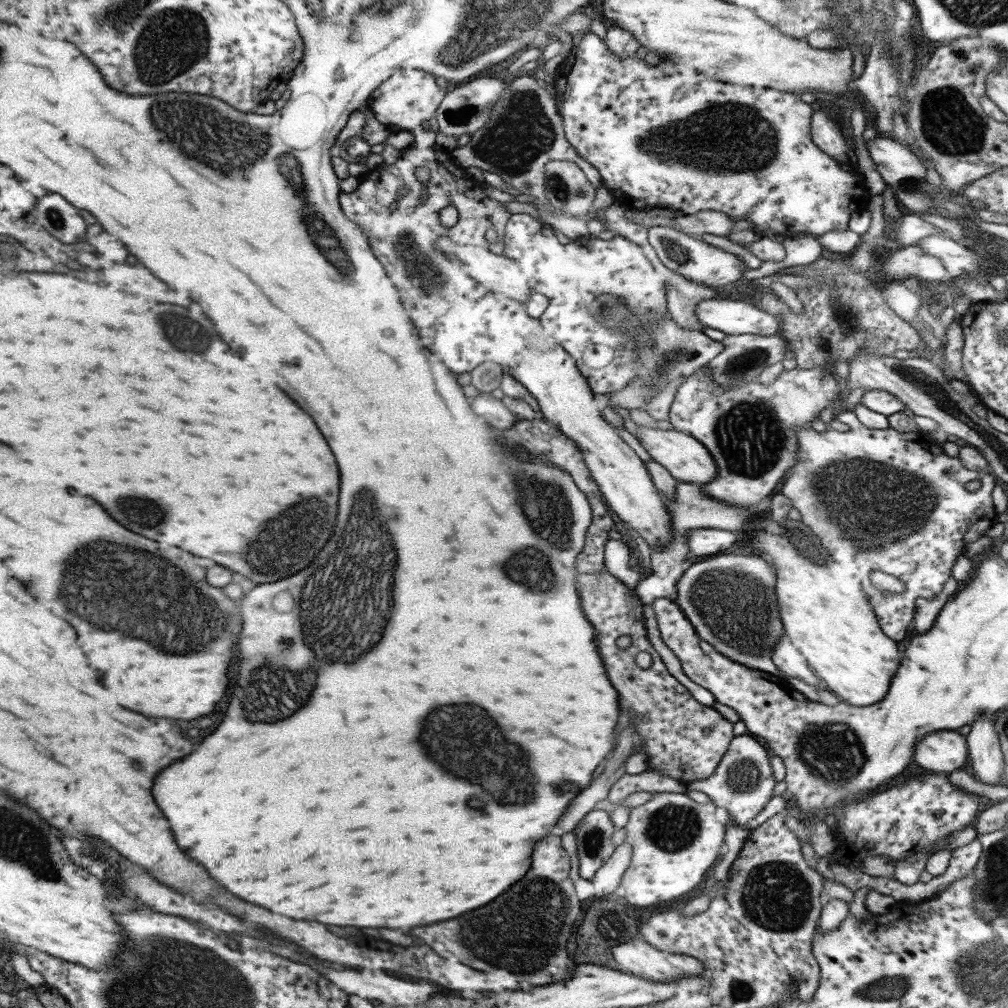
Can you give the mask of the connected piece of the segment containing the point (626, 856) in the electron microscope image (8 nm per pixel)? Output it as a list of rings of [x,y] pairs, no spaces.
[[[624,842],[615,848],[612,856],[602,863],[602,866],[591,878],[596,897],[618,894],[621,878],[630,864],[632,856],[631,846]]]

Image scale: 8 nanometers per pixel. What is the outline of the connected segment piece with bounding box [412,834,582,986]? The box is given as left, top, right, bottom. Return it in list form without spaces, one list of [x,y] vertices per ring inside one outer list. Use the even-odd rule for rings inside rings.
[[[546,835],[533,848],[531,869],[510,886],[508,892],[498,896],[498,900],[476,908],[472,912],[464,912],[458,918],[412,928],[412,934],[436,950],[440,956],[456,958],[458,962],[472,966],[474,970],[490,972],[494,968],[502,968],[516,976],[518,982],[528,982],[532,986],[544,986],[562,980],[568,974],[570,958],[566,954],[566,940],[574,930],[574,922],[582,918],[580,900],[574,890],[574,883],[568,877],[570,857],[560,843],[560,836]]]

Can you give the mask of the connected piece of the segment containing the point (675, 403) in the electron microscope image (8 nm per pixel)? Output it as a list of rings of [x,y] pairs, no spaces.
[[[707,365],[699,368],[678,387],[669,410],[669,421],[680,432],[686,432],[701,442],[712,455],[717,466],[717,475],[709,483],[700,485],[708,496],[716,500],[749,508],[760,503],[768,496],[782,476],[797,463],[798,429],[807,429],[819,417],[820,411],[831,406],[836,412],[843,408],[845,397],[838,389],[836,374],[828,368],[800,369],[782,371],[770,385],[762,385],[757,380],[744,383],[720,385],[713,380]]]

